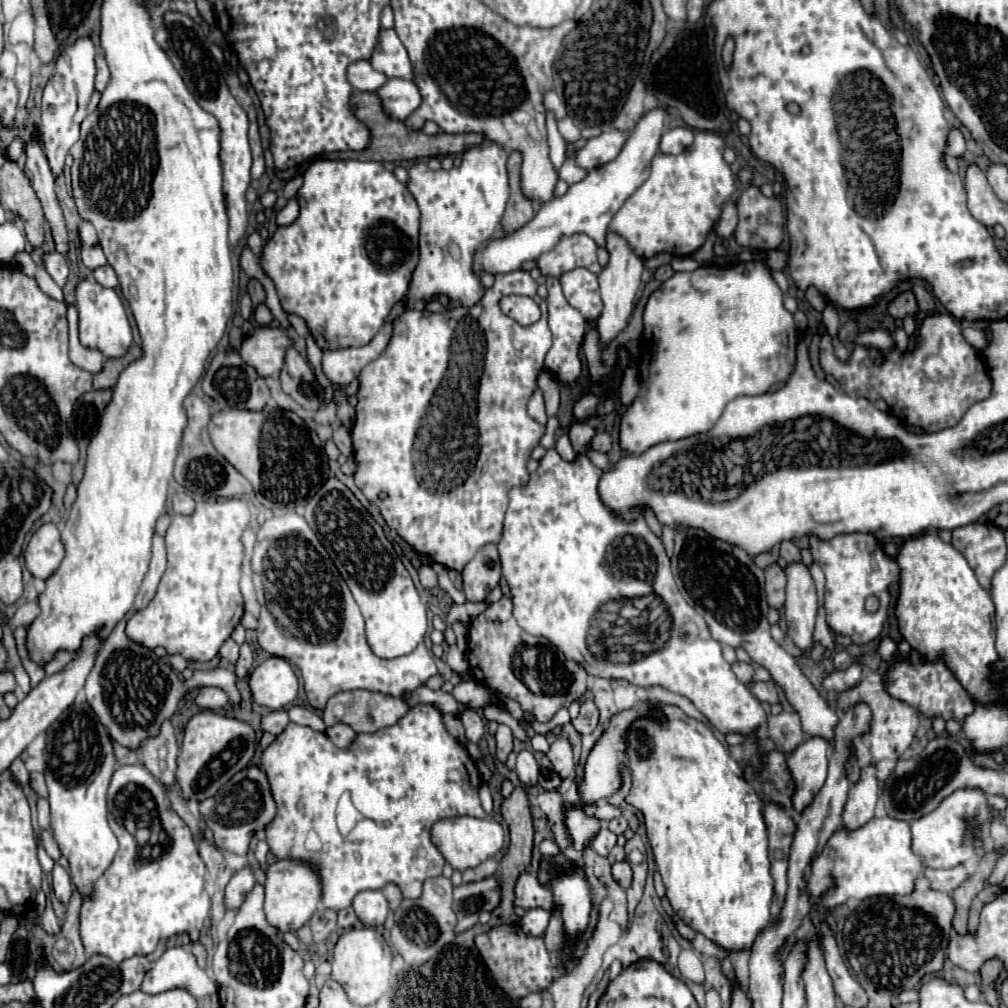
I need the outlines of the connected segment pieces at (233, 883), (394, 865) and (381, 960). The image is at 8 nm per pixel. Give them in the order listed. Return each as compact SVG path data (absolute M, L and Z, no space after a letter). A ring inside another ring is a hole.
M245 866L241 872L237 872L229 880L229 884L225 888L225 908L227 910L237 910L243 904L247 892L253 888L253 884L255 884L253 870L251 870L251 866Z
M431 704L413 706L397 724L385 726L373 734L357 734L355 742L347 750L339 750L323 732L289 722L289 726L275 736L275 740L263 750L261 766L269 778L271 794L277 804L277 814L267 824L267 844L279 860L303 860L315 866L319 872L319 882L323 884L321 904L329 910L349 908L355 894L363 890L381 890L385 884L393 882L401 888L405 898L419 898L423 882L441 874L445 858L437 848L433 848L429 838L429 828L433 822L445 816L475 816L481 818L479 802L479 774L469 758L467 750L445 730L441 712ZM453 784L459 784L461 790L455 792ZM343 792L353 794L353 802L361 812L373 812L371 820L385 822L385 842L371 838L355 840L343 836L337 830L335 808ZM315 832L315 850L309 846L309 836Z
M373 928L349 930L341 934L335 944L333 960L331 960L331 968L333 968L331 978L345 988L353 1004L369 1006L375 1004L391 986L391 960L393 960L393 952L377 930Z

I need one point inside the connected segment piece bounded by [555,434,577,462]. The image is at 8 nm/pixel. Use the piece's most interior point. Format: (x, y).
(564, 447)

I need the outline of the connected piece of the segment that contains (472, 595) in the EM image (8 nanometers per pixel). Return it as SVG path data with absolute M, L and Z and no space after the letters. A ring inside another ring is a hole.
M495 544L483 546L463 568L463 592L469 602L481 602L499 584L501 564Z

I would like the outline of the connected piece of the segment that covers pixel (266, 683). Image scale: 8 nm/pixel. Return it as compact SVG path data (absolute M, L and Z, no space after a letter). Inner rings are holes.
M271 656L263 660L247 678L251 698L269 710L281 710L297 698L299 682L291 664Z

